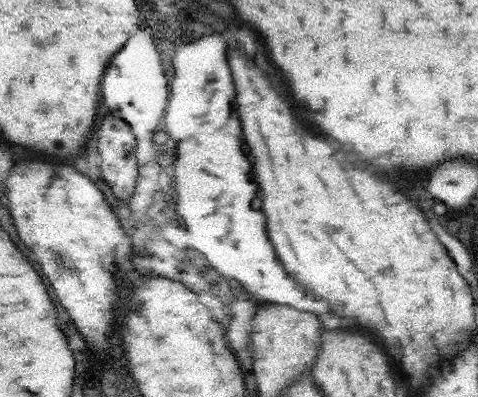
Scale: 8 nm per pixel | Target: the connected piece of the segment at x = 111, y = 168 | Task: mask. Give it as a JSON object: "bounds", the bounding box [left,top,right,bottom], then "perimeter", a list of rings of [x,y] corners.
{"bounds":[98,116,138,200],"perimeter":[[[116,116],[102,118],[98,128],[98,156],[100,156],[100,172],[106,182],[106,190],[112,192],[120,200],[128,200],[134,194],[136,178],[138,178],[138,160],[136,160],[136,136],[132,134],[130,124],[122,122]]]}

